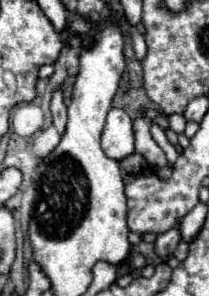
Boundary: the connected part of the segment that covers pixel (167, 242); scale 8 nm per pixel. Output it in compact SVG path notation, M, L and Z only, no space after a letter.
M173 227L173 229L169 229L167 233L157 235L157 239L155 239L155 253L157 253L163 261L167 261L167 259L173 255L173 251L175 251L175 247L177 247L179 241L181 241L181 237L179 237L179 227Z

